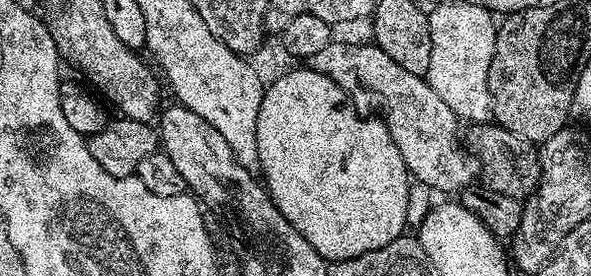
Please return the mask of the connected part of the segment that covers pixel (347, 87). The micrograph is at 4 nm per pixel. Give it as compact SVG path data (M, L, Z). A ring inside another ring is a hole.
M332 39L317 55L309 59L309 67L337 83L341 91L351 98L351 104L367 115L377 115L379 120L387 124L389 135L393 135L393 143L397 143L397 151L401 151L401 159L405 163L408 174L418 184L427 185L439 195L458 195L477 181L477 162L466 148L461 147L461 122L448 105L441 100L441 95L429 87L426 76L405 71L381 47L374 43L368 45L350 45L347 41Z

